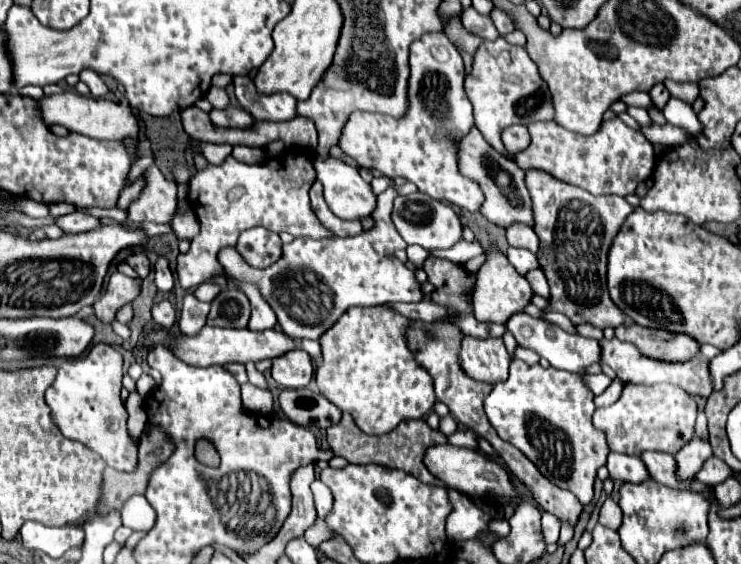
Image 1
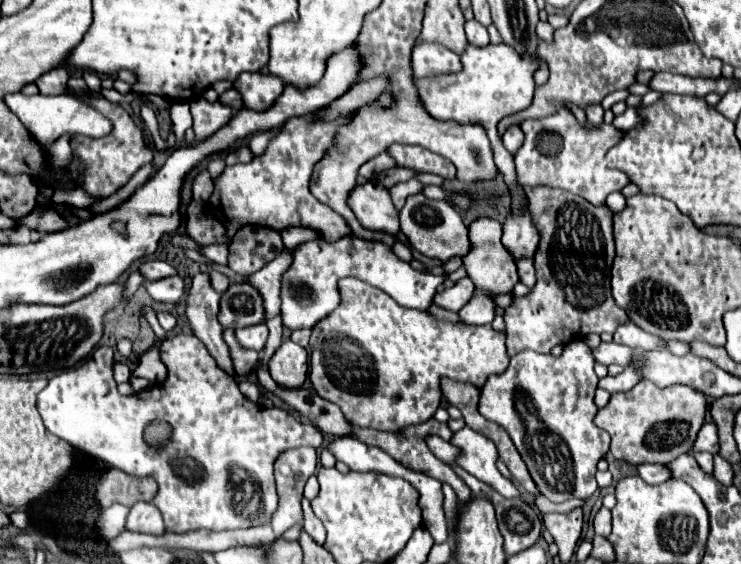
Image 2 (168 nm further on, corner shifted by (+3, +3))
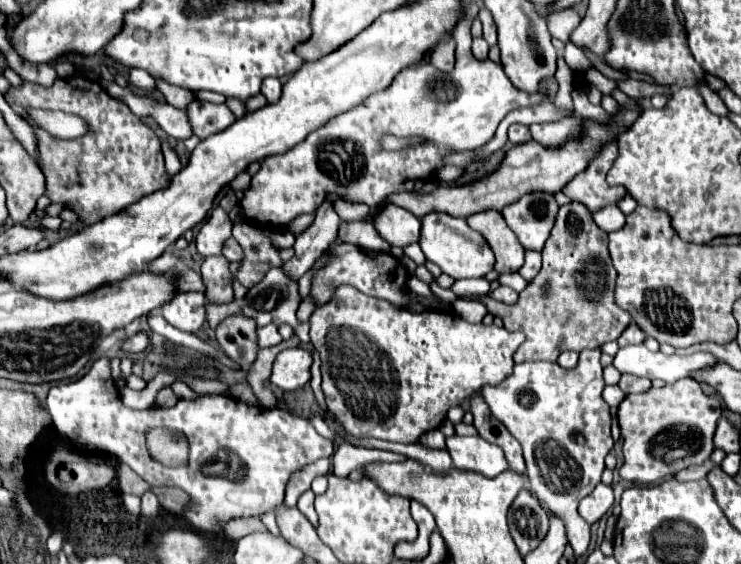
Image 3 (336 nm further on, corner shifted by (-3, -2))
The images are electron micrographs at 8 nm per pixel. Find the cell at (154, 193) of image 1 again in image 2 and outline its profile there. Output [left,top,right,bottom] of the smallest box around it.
[70,96,152,198]

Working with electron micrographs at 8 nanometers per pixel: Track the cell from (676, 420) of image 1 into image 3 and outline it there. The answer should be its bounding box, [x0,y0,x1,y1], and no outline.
[618,379,720,483]

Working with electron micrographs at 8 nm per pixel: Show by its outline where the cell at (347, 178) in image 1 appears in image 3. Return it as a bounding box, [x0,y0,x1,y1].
[374,205,422,247]

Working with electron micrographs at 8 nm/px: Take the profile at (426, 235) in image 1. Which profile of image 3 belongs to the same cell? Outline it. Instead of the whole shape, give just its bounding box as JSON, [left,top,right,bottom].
[420,213,494,279]

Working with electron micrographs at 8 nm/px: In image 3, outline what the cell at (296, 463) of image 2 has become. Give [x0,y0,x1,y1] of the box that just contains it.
[286,459,330,507]

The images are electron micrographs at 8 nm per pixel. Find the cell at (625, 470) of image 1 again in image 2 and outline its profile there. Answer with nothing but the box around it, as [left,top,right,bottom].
[636,464,670,484]

